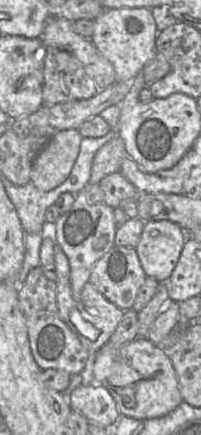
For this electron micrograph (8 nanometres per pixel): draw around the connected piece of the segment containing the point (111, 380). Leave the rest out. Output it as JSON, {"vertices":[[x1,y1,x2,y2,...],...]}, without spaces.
{"vertices":[[147,337,123,345,106,344,95,353,94,381,107,388,121,415,152,419,167,415,183,401,176,371,169,354]]}

